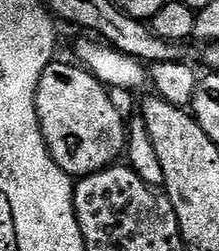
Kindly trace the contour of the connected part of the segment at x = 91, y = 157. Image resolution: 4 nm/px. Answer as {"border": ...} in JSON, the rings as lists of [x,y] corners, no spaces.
{"border":[[[55,60],[44,68],[36,92],[36,112],[42,135],[56,164],[66,174],[95,174],[123,157],[128,122],[113,102],[111,91],[77,64]]]}

